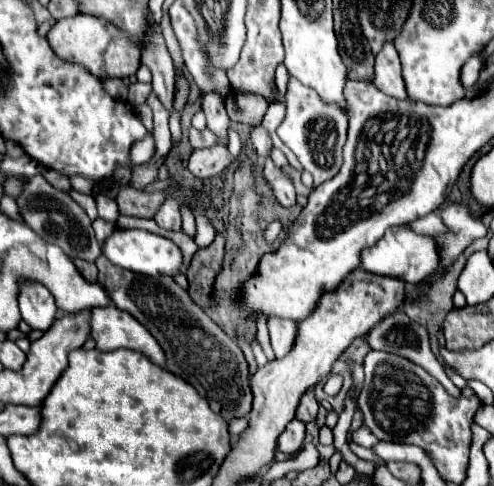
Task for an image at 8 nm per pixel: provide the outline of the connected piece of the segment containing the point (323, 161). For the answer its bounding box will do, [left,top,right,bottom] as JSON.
[277,77,347,185]

